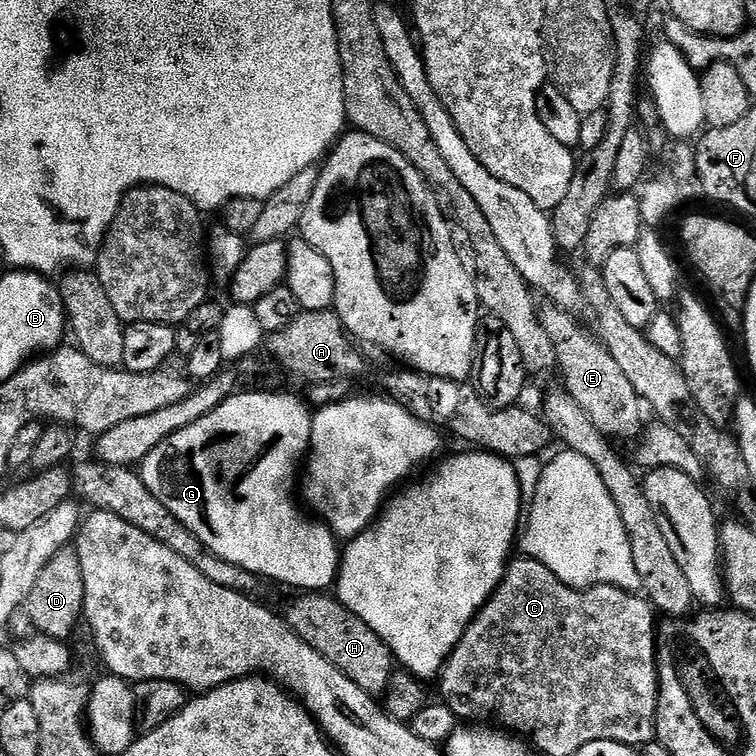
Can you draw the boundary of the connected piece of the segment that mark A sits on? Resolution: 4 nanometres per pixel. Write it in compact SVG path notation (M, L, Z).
M329 310L327 312L305 312L301 311L298 318L294 318L294 322L290 322L290 326L286 326L286 330L278 330L277 332L271 333L266 340L266 349L273 356L274 359L280 360L280 364L288 372L293 372L296 376L301 376L302 379L308 380L309 385L314 384L335 384L337 382L352 382L355 376L360 376L364 372L364 356L359 352L357 341L353 337L348 335L348 331L345 330L343 322L336 317L335 311Z

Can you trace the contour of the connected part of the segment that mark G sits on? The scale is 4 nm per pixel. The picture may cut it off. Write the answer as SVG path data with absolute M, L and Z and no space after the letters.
M237 391L206 418L198 418L194 426L170 434L162 446L145 458L138 471L150 494L218 558L255 572L265 581L277 580L311 594L335 585L342 548L327 524L317 522L311 515L303 516L301 505L292 501L292 491L298 488L298 473L312 447L313 413L301 397L300 400L284 392Z

